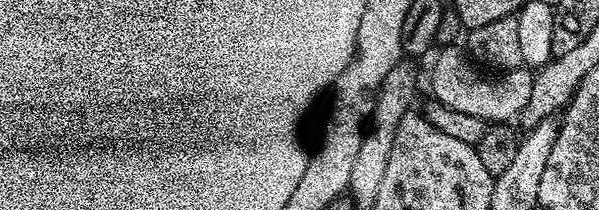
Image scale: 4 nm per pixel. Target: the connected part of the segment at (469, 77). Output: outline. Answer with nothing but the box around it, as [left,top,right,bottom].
[433,47,534,122]

